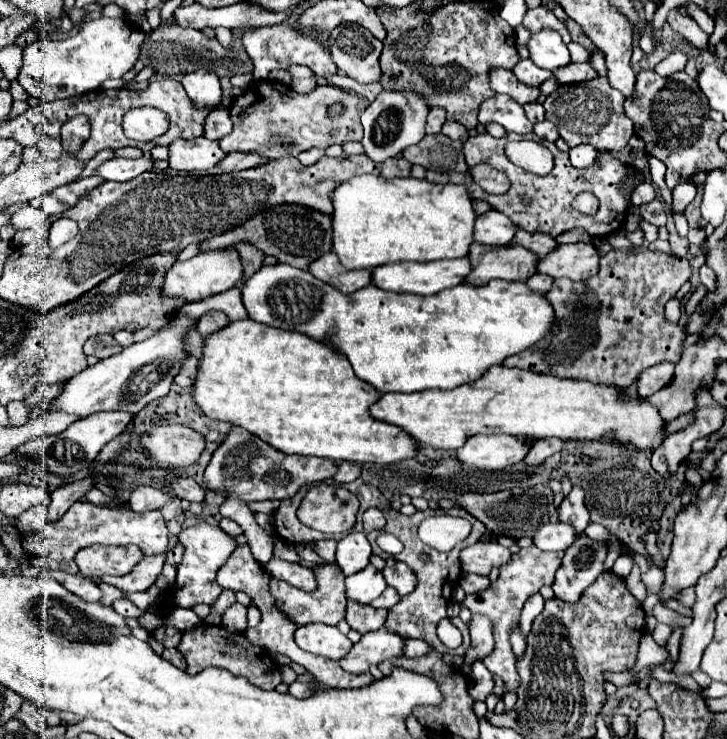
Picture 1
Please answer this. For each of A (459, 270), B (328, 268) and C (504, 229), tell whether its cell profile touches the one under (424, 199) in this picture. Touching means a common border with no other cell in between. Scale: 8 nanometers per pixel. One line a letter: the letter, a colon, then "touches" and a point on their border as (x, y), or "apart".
A: touches (419, 261)
B: touches (347, 267)
C: touches (474, 228)

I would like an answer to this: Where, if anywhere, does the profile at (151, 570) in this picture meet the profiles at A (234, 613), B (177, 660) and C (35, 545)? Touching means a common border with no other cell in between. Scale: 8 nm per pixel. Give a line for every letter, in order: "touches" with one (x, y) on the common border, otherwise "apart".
A: apart
B: apart
C: touches (161, 551)

